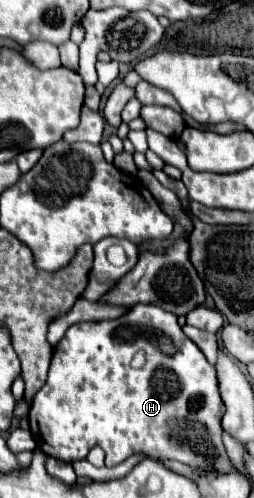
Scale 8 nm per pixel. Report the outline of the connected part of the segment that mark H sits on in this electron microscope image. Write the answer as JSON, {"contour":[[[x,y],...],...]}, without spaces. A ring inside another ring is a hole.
{"contour":[[[134,305],[126,315],[102,323],[70,325],[54,347],[48,379],[34,395],[28,421],[38,447],[54,459],[76,461],[88,455],[88,449],[100,445],[106,451],[106,467],[118,465],[134,453],[180,461],[204,473],[238,473],[222,443],[222,397],[218,389],[216,365],[208,363],[204,353],[182,333],[176,315],[156,305]],[[136,353],[144,355],[140,367],[132,367]]]}

